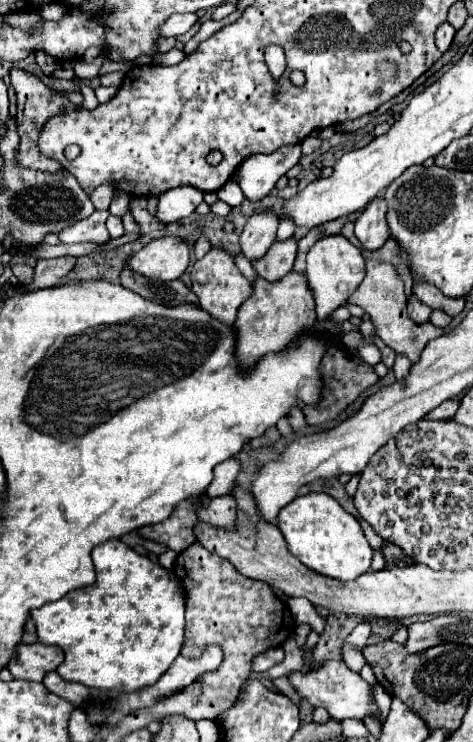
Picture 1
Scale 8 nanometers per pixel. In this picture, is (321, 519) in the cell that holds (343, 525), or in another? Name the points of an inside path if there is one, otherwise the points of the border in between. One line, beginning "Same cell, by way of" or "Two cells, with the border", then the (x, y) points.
Same cell, by way of (332, 527)

